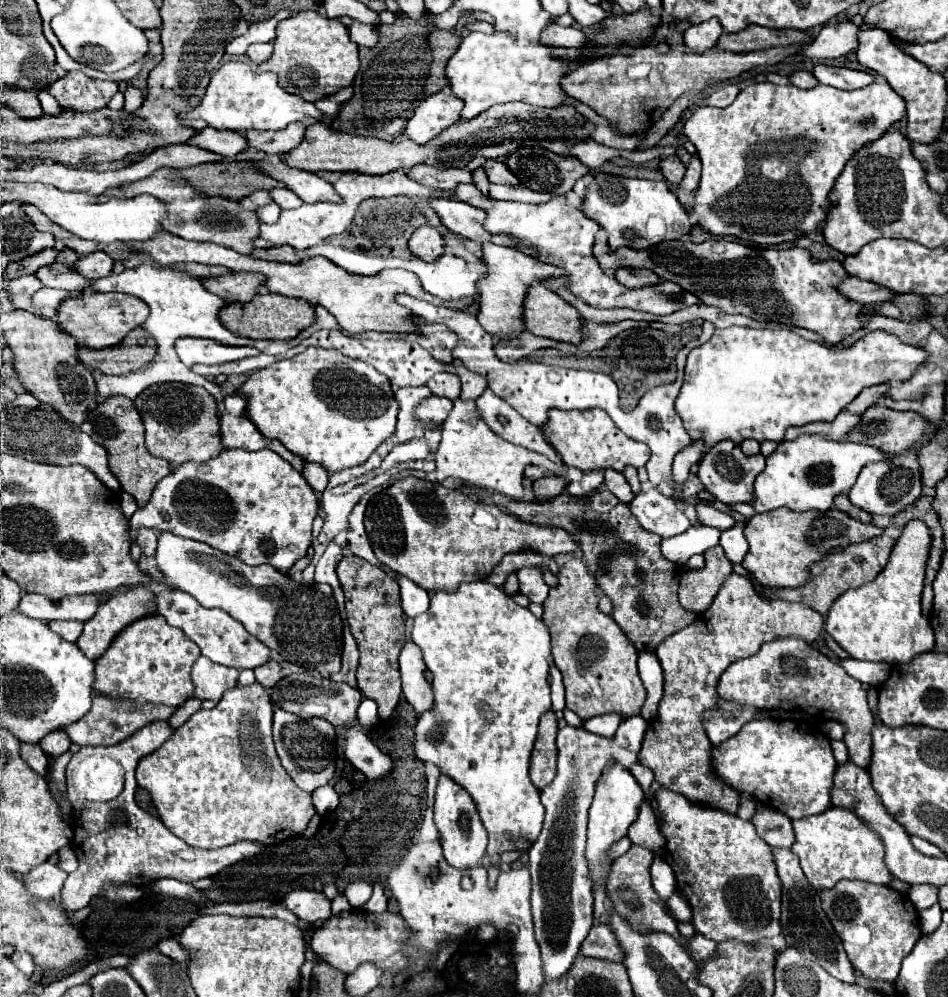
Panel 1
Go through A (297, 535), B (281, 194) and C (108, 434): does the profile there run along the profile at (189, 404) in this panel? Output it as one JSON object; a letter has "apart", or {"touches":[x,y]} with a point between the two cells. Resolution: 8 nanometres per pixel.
{"A":{"touches":[196,461]},"B":"apart","C":{"touches":[144,437]}}

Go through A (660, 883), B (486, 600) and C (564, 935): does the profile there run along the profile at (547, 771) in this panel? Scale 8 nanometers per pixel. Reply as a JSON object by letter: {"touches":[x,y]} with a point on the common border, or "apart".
{"A":"apart","B":{"touches":[533,750]},"C":{"touches":[556,762]}}

